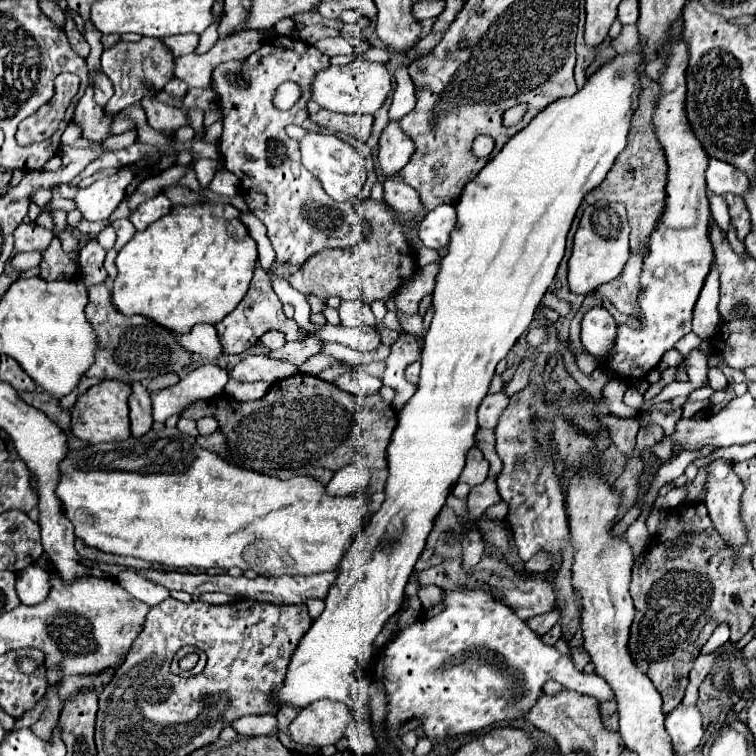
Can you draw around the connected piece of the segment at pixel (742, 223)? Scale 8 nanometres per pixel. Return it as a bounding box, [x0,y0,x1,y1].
[723,194,751,240]

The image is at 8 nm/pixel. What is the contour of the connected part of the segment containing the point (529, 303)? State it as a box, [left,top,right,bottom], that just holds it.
[271,52,645,710]

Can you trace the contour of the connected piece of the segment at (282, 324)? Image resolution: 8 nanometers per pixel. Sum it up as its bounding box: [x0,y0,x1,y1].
[217,264,305,354]

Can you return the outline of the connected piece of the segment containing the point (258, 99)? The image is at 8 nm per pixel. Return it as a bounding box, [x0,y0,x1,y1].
[211,36,365,264]

